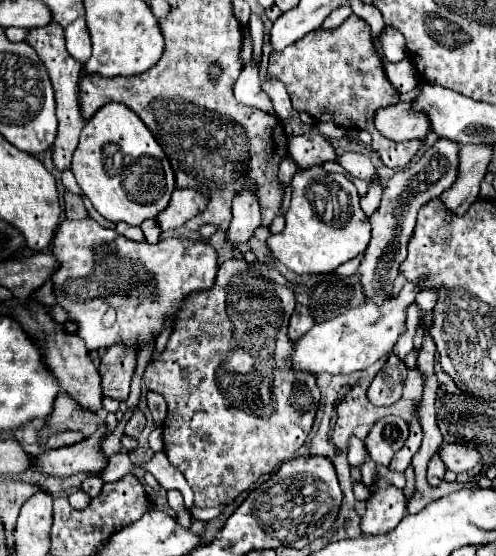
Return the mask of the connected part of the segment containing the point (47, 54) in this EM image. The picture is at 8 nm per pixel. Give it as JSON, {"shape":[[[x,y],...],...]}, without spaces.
{"shape":[[[46,24],[42,28],[32,28],[26,36],[26,42],[36,50],[36,54],[40,56],[42,64],[48,70],[54,94],[56,94],[56,116],[58,116],[58,134],[52,146],[52,162],[54,166],[64,172],[70,168],[70,160],[74,154],[74,148],[78,146],[78,138],[80,138],[80,130],[84,128],[84,118],[80,116],[78,110],[78,78],[82,74],[82,64],[78,60],[74,60],[66,46],[64,46],[64,28],[60,24]]]}

